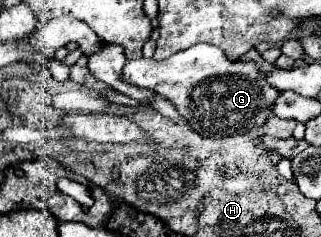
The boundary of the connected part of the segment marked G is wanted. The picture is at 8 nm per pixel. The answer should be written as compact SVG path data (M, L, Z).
M195 45L167 59L135 59L123 69L127 83L151 89L169 99L181 117L189 121L195 133L209 139L237 135L237 127L245 131L263 125L273 113L271 107L281 95L279 89L265 81L259 65L253 61L231 61L215 45Z

